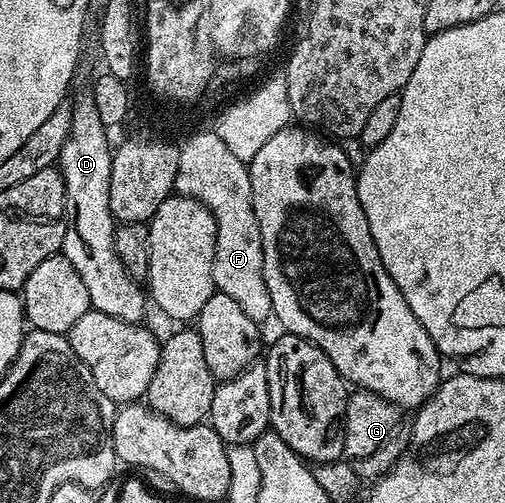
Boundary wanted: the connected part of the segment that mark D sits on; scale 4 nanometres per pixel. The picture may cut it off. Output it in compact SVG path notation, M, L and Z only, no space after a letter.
M85 92L72 99L70 134L63 144L59 169L65 181L66 228L60 253L71 260L75 272L87 287L89 305L107 316L124 322L140 323L147 306L142 283L123 268L119 252L115 252L115 219L111 212L111 164L114 147L109 146L110 131L99 120L92 93Z

